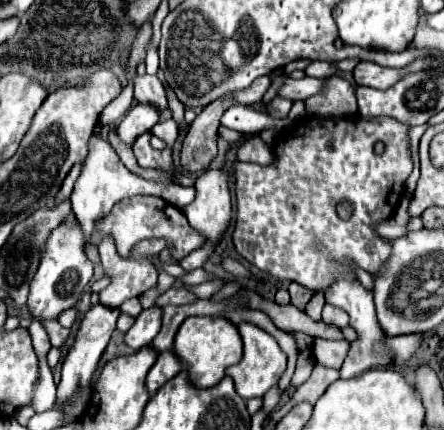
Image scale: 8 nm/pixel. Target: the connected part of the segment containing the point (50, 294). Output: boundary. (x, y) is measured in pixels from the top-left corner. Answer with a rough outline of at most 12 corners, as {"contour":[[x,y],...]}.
{"contour":[[70,215],[42,247],[30,315],[58,321],[80,301],[92,263]]}

